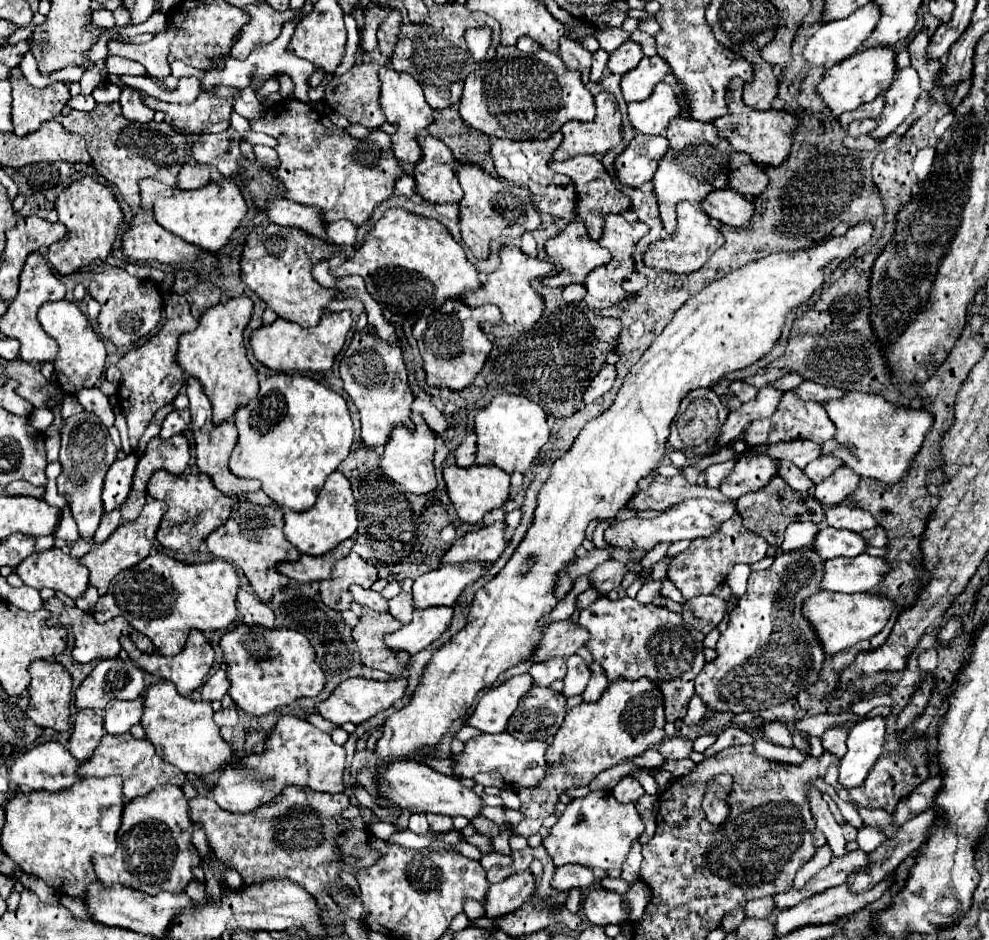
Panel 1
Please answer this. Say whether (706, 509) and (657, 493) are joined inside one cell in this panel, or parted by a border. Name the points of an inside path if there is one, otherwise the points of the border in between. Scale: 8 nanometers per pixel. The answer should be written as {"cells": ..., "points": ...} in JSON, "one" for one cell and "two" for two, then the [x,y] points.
{"cells":"two","points":[[661,511],[668,510],[669,507],[675,506],[677,503],[692,498],[706,497],[711,498],[715,501],[728,500]]}

